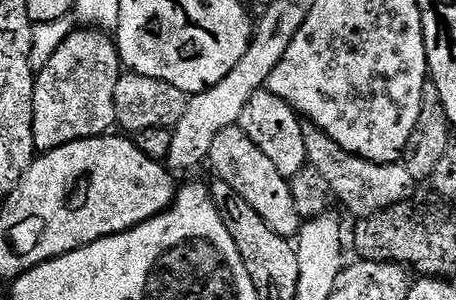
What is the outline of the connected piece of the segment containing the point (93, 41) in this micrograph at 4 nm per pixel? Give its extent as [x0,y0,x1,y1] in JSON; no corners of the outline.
[33,29,123,152]

